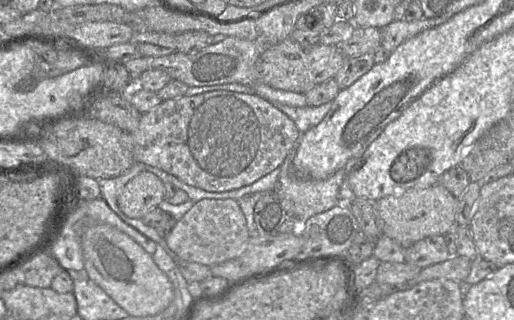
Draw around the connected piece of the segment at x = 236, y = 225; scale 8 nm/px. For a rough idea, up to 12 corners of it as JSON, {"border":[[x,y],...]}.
{"border":[[203,199],[166,243],[210,267],[238,259],[249,238],[237,199]]}

